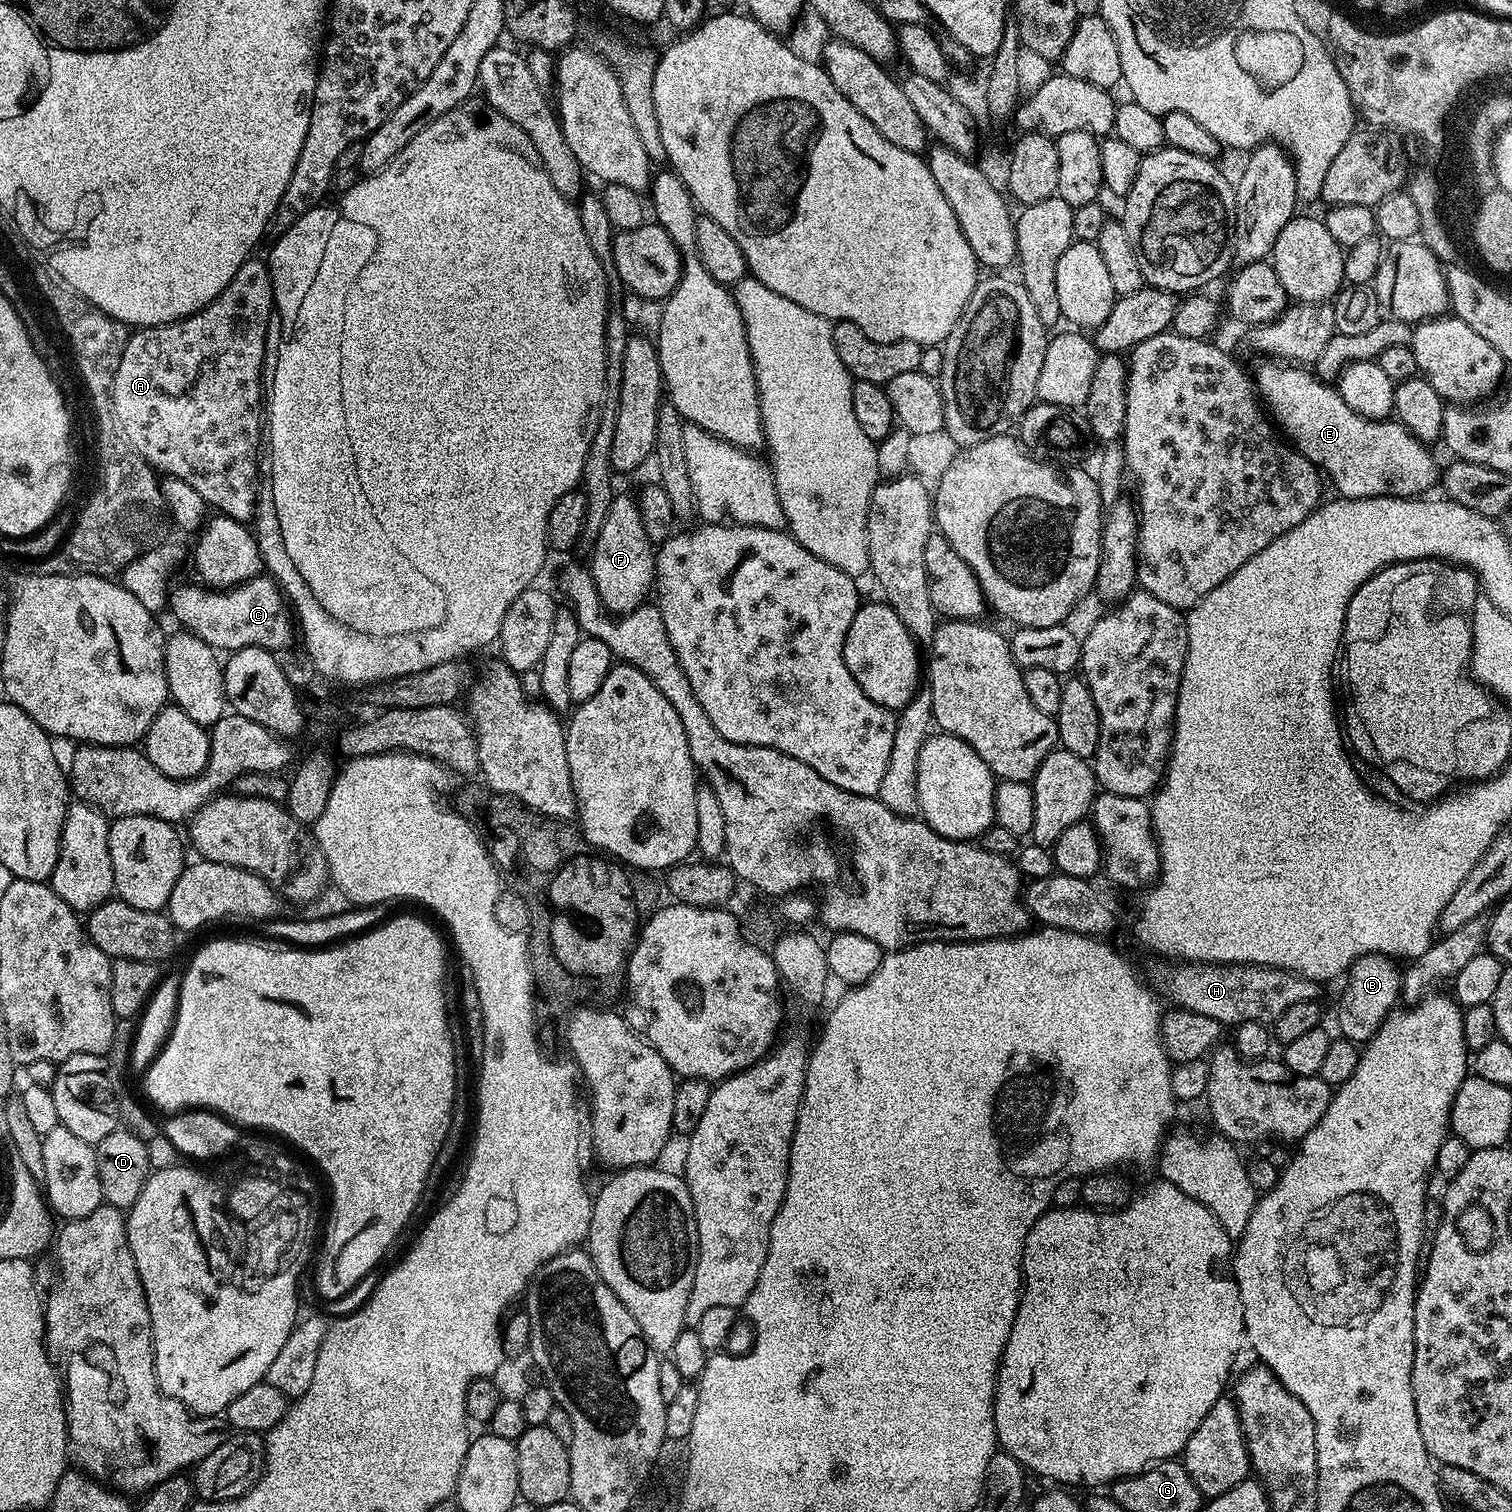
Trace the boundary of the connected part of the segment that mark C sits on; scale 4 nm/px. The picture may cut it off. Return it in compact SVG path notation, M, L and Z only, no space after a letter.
M261 574L253 580L248 580L244 584L239 584L237 588L226 588L217 590L205 586L203 583L180 584L171 589L167 595L167 607L171 610L172 616L177 620L179 627L185 632L193 632L202 642L206 642L211 648L219 650L224 654L231 654L249 648L258 646L265 648L267 652L277 654L283 653L283 648L288 648L292 644L292 639L296 640L298 628L294 623L293 613L282 595L281 587L271 575Z

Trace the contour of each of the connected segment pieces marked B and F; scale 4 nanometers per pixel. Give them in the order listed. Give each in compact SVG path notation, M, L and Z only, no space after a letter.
M1366 954L1352 963L1343 981L1345 984L1340 992L1340 1001L1336 1004L1336 1024L1340 1027L1339 1035L1343 1039L1353 1040L1358 1046L1367 1044L1373 1034L1382 1027L1387 1016L1392 1015L1401 1003L1402 972L1399 967L1396 969L1396 964L1397 961L1393 957L1379 954Z
M613 495L612 505L606 514L606 522L602 522L602 530L591 548L592 577L604 609L614 616L625 616L638 606L642 606L654 588L656 552L642 526L640 505L635 495Z

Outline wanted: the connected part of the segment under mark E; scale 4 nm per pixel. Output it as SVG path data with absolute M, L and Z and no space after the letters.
M1270 362L1254 372L1254 388L1274 421L1275 427L1286 437L1296 451L1302 453L1311 464L1316 465L1325 477L1332 479L1339 495L1345 500L1361 500L1371 496L1398 496L1420 498L1432 487L1437 487L1442 476L1441 465L1436 465L1432 452L1425 441L1420 440L1406 425L1395 418L1367 420L1354 414L1346 402L1342 402L1339 392L1331 383L1325 382L1304 366L1285 366L1280 362Z

